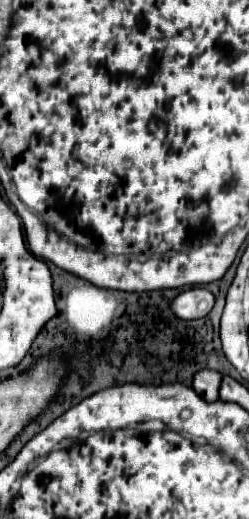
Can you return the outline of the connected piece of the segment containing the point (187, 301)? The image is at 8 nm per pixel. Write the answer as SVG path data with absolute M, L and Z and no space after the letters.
M189 288L175 296L171 302L171 312L181 320L197 320L211 312L213 308L213 294L205 288Z

